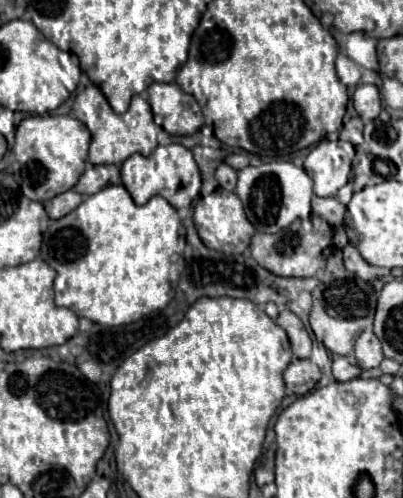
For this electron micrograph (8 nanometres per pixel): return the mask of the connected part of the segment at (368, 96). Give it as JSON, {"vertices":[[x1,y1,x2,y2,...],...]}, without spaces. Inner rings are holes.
{"vertices":[[358,85,358,89,352,95,352,103,356,113,366,121,366,119,376,119,382,111,380,105,380,93,376,85]]}

